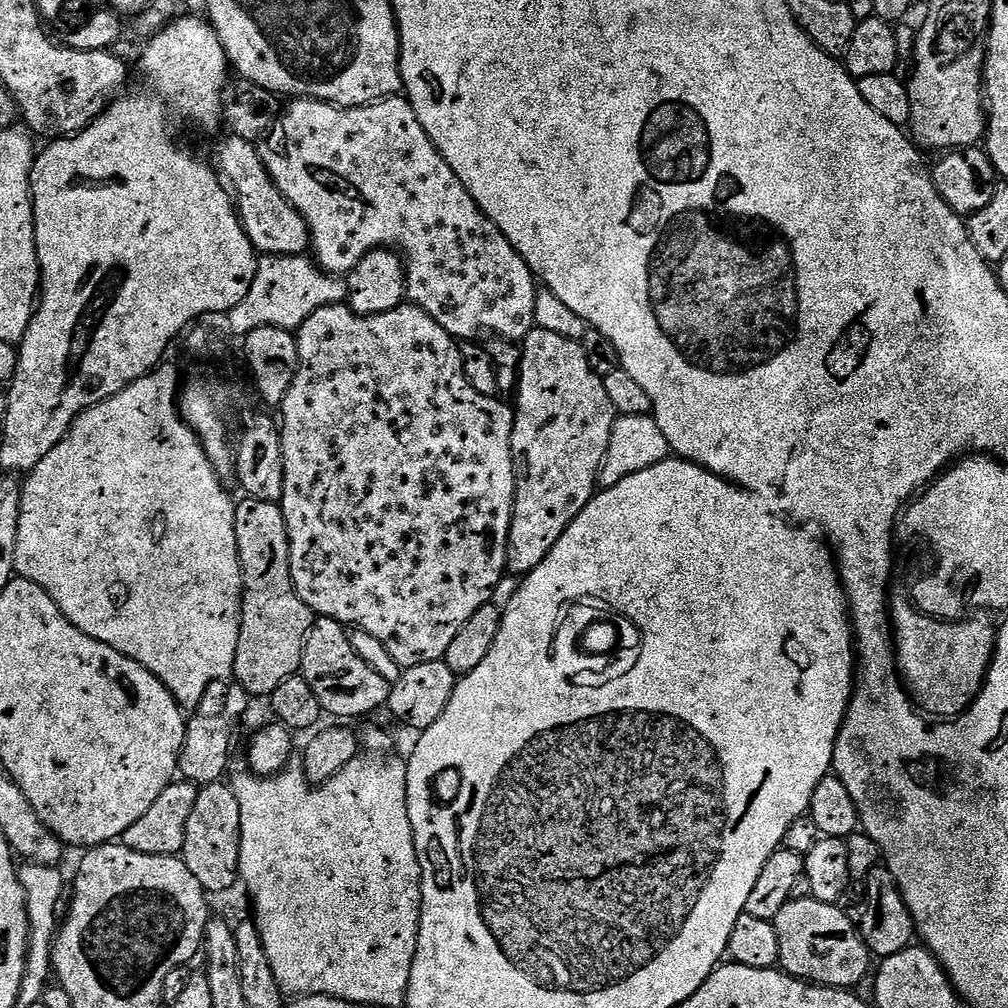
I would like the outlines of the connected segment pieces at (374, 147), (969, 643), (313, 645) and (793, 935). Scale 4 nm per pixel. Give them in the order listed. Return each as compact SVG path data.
M394 95L361 108L338 108L334 104L325 104L323 100L311 98L296 98L289 104L292 105L285 110L281 120L279 117L278 127L271 133L271 136L273 135L272 152L276 156L265 155L263 162L272 176L272 181L278 186L278 190L294 205L298 214L302 214L302 218L308 223L310 252L316 263L326 272L347 274L366 254L370 254L378 248L395 250L402 257L406 269L407 299L415 307L430 314L430 318L434 318L434 322L438 322L438 326L442 326L442 330L449 332L457 341L475 341L480 338L476 336L482 335L483 332L492 332L488 334L513 342L523 341L524 335L532 331L534 327L534 302L538 291L538 281L526 266L526 262L514 250L514 246L498 230L498 226L494 226L491 218L476 205L474 198L466 190L466 186L462 186L462 182L454 174L454 170L450 170L450 166L442 158L442 154L433 146L426 130L422 130L422 126L407 99Z
M893 599L890 604L890 628L894 633L894 663L901 681L908 689L908 695L917 709L932 718L955 718L962 715L972 705L981 688L988 668L992 664L992 654L996 651L997 629L988 620L967 620L945 622L939 618L925 616L907 599Z
M325 616L319 617L308 631L300 672L327 715L329 712L332 716L368 716L387 705L390 680L382 673L375 672L356 653L355 646L348 641L344 632L347 632L345 625Z
M814 899L806 900L789 900L786 906L782 906L782 910L778 910L776 919L774 921L776 929L778 930L778 950L780 951L780 963L779 967L783 971L787 972L790 976L795 976L796 979L805 981L810 984L819 984L826 988L842 988L845 990L855 989L855 984L860 984L864 980L864 975L868 972L868 960L870 961L870 953L868 947L862 942L860 932L856 928L856 925L852 922L852 917L847 911L843 912L843 907L827 904L826 902L818 902Z

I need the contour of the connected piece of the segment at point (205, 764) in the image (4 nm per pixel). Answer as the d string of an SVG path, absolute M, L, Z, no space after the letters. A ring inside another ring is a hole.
M232 678L214 681L206 690L206 694L202 694L202 702L196 714L200 716L194 717L193 720L191 717L187 721L184 745L180 751L178 772L187 783L203 786L225 779L229 771L228 763L232 760L232 739L236 736L236 727L239 726L248 703L250 703L248 691Z

